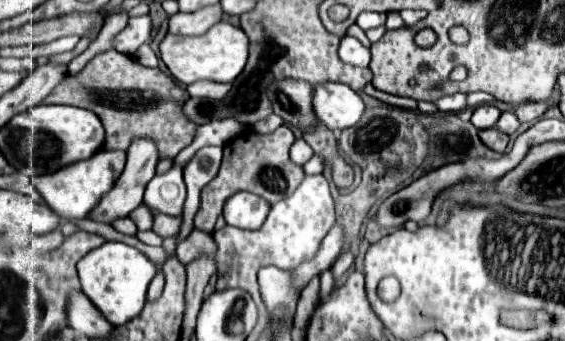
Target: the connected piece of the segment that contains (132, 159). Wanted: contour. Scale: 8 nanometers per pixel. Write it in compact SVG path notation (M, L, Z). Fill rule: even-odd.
M137 138L131 148L127 150L127 164L123 170L123 176L119 176L119 180L115 182L115 188L111 188L111 194L103 196L103 200L99 200L99 208L95 208L95 212L91 212L89 220L95 222L103 222L103 224L111 224L119 218L129 216L139 204L143 204L143 192L147 182L155 176L155 166L157 166L157 148L151 140L147 138Z

